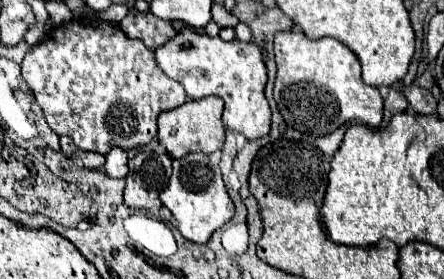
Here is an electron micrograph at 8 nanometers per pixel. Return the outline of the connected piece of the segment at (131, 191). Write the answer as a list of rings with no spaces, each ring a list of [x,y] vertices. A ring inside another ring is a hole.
[[[139,152],[129,160],[125,186],[125,204],[135,210],[157,212],[159,194],[167,188],[171,176],[171,158],[161,152]]]

